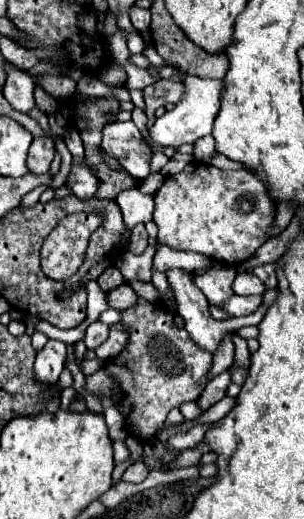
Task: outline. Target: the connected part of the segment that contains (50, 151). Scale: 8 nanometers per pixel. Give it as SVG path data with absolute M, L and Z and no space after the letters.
M38 137L32 141L30 145L30 151L28 151L28 161L26 161L26 167L30 173L34 175L40 175L40 173L48 173L50 169L50 163L54 159L54 141L48 139L48 137Z

